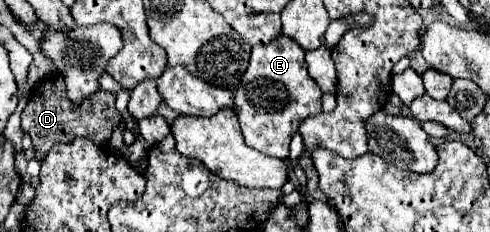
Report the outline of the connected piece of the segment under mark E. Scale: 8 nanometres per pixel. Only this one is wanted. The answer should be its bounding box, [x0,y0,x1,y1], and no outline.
[234,36,322,160]

